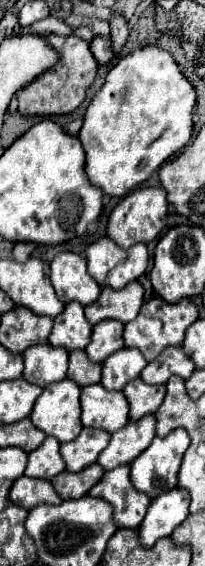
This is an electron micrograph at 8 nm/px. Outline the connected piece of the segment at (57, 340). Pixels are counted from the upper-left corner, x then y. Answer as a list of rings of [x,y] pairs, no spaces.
[[[68,303],[66,309],[54,319],[54,329],[48,337],[48,343],[68,351],[84,349],[90,343],[90,333],[92,325],[88,325],[80,303]]]

